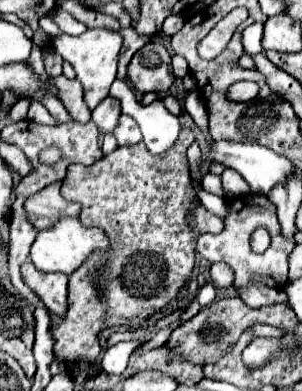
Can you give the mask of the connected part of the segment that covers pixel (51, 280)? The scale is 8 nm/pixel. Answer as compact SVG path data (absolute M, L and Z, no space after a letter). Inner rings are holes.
M30 261L24 263L24 281L36 289L36 295L44 301L50 313L64 317L68 311L68 275L42 273Z

